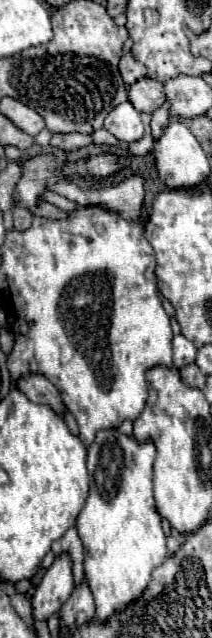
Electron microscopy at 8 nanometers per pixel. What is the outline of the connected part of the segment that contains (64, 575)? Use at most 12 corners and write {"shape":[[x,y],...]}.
{"shape":[[65,553],[31,597],[33,619],[47,621],[75,585]]}

